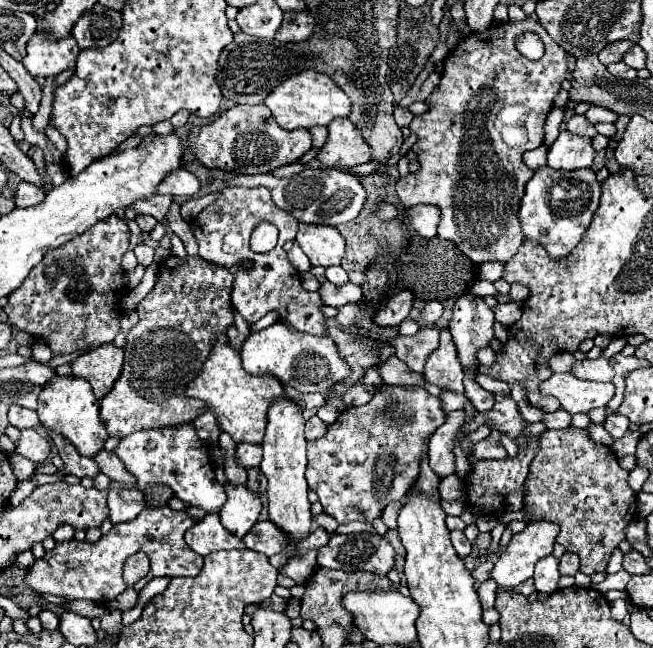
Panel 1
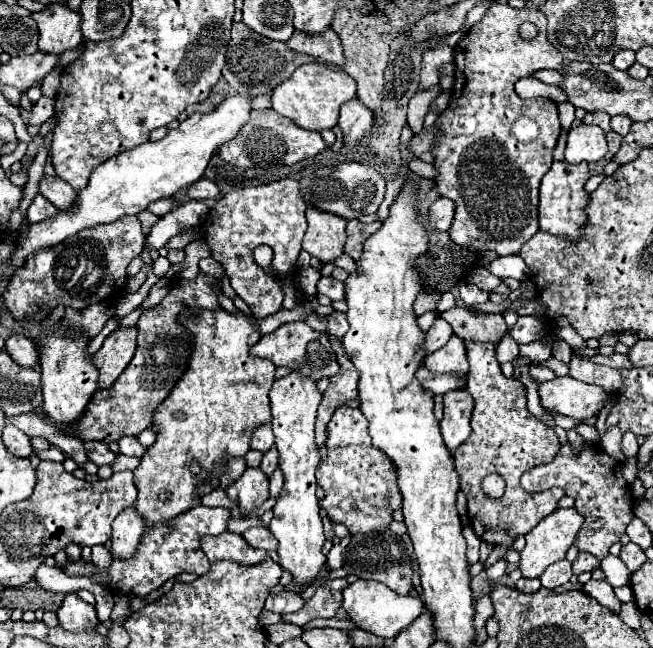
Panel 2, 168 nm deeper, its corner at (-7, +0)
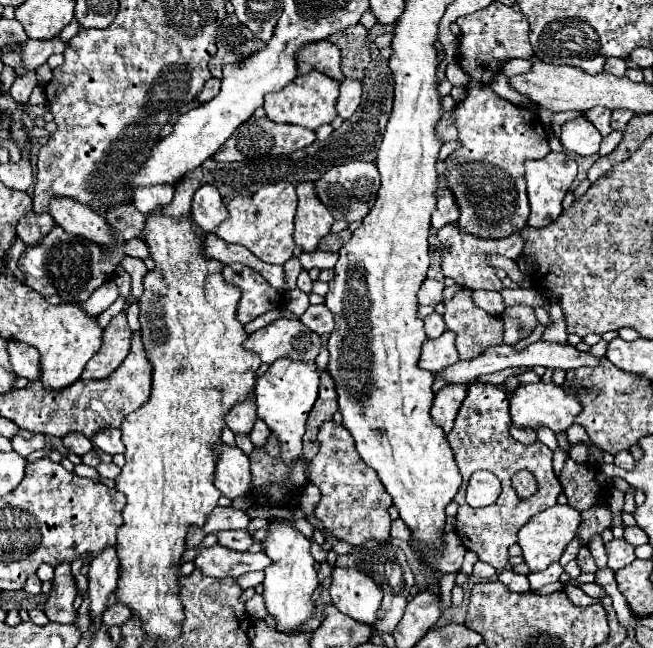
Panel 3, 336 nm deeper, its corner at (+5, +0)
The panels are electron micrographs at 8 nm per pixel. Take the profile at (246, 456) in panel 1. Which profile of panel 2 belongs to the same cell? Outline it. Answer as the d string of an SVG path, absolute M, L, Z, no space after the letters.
M264 424L254 432L254 436L250 440L250 448L258 450L258 452L268 452L272 446L274 446L272 428L270 428L270 424Z

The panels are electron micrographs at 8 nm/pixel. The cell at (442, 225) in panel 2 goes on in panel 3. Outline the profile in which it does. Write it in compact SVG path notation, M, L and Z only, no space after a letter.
M438 188L438 208L432 214L432 226L438 230L448 222L456 222L460 218L460 208L450 188Z

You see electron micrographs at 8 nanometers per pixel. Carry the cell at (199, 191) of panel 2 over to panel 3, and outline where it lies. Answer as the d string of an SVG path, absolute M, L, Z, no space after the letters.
M204 184L196 190L192 200L192 218L202 230L206 230L206 234L216 230L228 218L228 210L214 186Z

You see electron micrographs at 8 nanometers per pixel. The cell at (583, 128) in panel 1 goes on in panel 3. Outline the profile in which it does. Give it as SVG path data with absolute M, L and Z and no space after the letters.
M596 106L596 108L592 108L592 110L588 110L584 116L598 128L598 132L602 134L602 136L608 136L610 132L612 132L612 126L610 126L610 110L608 108L600 108L600 106Z

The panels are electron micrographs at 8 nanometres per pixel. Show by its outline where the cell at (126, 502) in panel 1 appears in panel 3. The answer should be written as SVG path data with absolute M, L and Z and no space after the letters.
M108 548L108 552L100 552L100 556L92 560L88 570L88 598L92 618L100 618L108 608L108 598L116 590L116 582L120 576L118 568L116 548Z

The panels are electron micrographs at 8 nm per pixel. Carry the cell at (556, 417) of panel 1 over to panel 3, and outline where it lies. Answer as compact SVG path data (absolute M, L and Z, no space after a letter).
M572 444L570 454L568 454L576 464L586 464L588 462L588 448L584 444Z

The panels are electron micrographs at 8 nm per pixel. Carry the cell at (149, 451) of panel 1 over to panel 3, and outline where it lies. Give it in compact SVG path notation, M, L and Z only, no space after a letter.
M104 428L100 432L96 432L92 438L90 438L92 446L100 448L102 452L108 452L108 454L120 454L124 452L124 444L120 440L120 430L118 428Z

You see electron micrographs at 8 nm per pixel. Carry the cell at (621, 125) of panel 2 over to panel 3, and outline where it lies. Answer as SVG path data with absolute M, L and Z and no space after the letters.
M614 110L612 112L612 128L614 130L624 130L632 116L634 116L634 112L630 112L630 110Z

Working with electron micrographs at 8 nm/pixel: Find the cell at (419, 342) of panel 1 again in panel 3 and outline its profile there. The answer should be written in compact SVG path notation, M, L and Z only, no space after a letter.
M432 312L430 316L424 318L424 326L426 326L426 336L428 338L438 338L446 330L446 324L444 324L442 316L436 314L436 312Z

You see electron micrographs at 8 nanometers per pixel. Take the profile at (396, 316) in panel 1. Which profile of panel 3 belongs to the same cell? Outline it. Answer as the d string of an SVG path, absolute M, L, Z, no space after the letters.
M428 278L428 280L422 284L420 292L418 292L418 302L420 302L420 306L424 306L424 304L436 306L438 302L442 302L442 292L444 292L444 288L446 288L446 286L444 286L442 282Z

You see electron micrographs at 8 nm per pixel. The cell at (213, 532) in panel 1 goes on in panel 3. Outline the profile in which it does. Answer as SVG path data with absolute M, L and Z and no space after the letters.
M220 544L210 548L202 548L196 556L196 568L200 568L206 576L212 578L238 578L250 570L264 570L272 564L272 560L264 554L250 554L250 552L234 552Z

